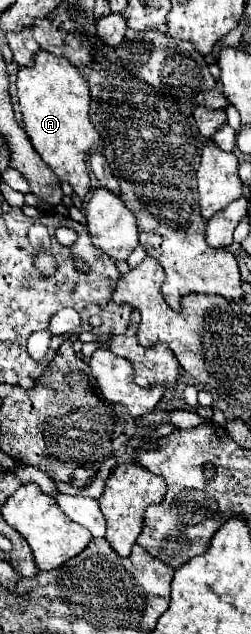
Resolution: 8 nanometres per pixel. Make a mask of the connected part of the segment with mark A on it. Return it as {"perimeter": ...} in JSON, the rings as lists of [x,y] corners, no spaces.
{"perimeter":[[[41,49],[35,53],[33,67],[19,69],[17,97],[31,145],[41,155],[41,159],[53,169],[53,173],[61,181],[67,181],[75,189],[75,193],[83,199],[89,191],[87,151],[97,147],[99,143],[99,133],[89,121],[87,79],[65,57],[57,57]]]}

